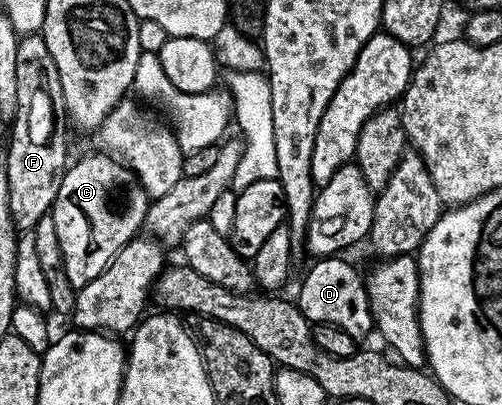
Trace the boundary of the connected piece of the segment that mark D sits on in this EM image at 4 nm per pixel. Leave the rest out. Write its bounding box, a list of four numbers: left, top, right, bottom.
[298,255,373,343]

